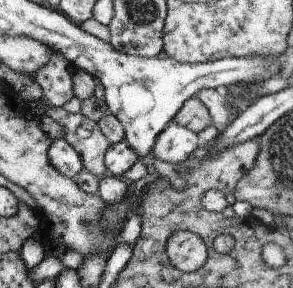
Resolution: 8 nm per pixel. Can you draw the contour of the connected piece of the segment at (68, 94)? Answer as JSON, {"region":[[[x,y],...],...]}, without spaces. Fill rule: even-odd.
{"region":[[[49,50],[49,62],[38,69],[34,80],[42,90],[42,98],[50,107],[61,107],[73,96],[72,66],[55,51]]]}

